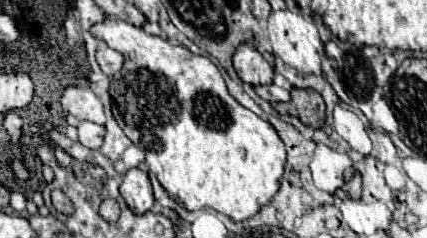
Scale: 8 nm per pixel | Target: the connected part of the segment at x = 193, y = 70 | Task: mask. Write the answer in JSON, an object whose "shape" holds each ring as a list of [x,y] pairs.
{"shape":[[[108,16],[104,22],[94,24],[90,34],[124,54],[122,70],[110,82],[114,118],[124,134],[136,146],[144,148],[150,172],[156,174],[158,182],[174,202],[182,204],[186,210],[212,208],[236,222],[242,222],[272,200],[278,192],[286,164],[284,144],[266,120],[240,106],[228,94],[222,74],[210,58],[196,56],[186,46],[176,46],[160,36],[146,34],[142,28],[124,20],[112,20]]]}

